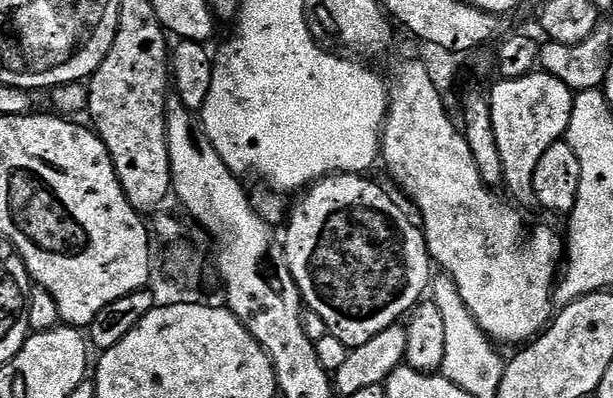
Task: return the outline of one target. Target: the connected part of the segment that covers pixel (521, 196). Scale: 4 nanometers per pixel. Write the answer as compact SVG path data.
M533 71L518 79L503 78L497 82L488 94L491 125L502 158L503 184L508 187L513 197L511 200L521 210L536 211L540 209L540 204L534 193L535 168L549 147L567 134L575 92L560 79L543 71Z

